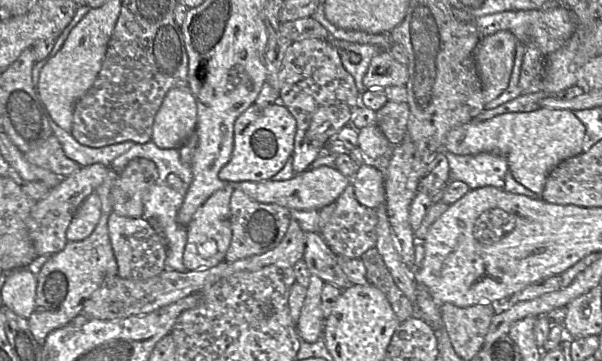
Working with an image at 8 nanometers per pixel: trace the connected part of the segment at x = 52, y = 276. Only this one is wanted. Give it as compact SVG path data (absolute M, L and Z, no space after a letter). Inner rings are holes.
M108 167L105 179L95 191L101 201L101 215L92 234L82 241L68 241L61 252L49 257L37 275L35 306L27 320L30 331L40 345L43 345L50 332L65 326L80 314L84 302L106 279L118 273L108 231L108 219L113 212L111 188L117 175L118 173Z

